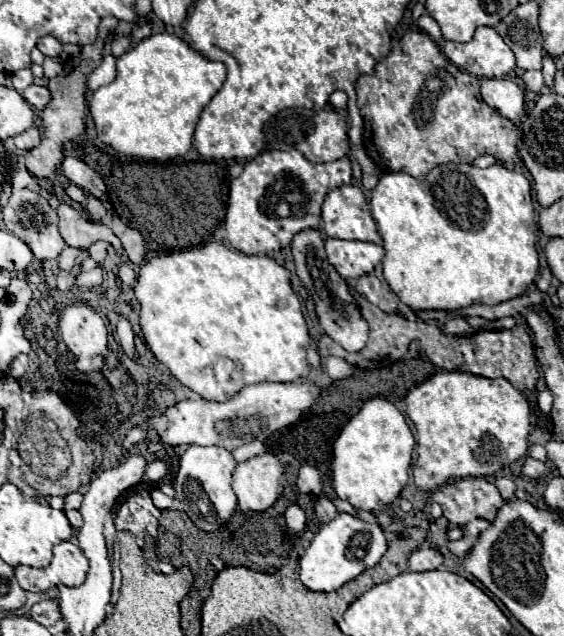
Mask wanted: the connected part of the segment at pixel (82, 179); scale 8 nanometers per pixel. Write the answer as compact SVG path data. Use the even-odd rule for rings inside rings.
M67 155L63 159L63 163L61 163L61 171L69 181L73 181L79 187L83 187L87 193L91 193L95 197L105 195L105 185L101 181L101 177L91 167L87 167L83 161Z

